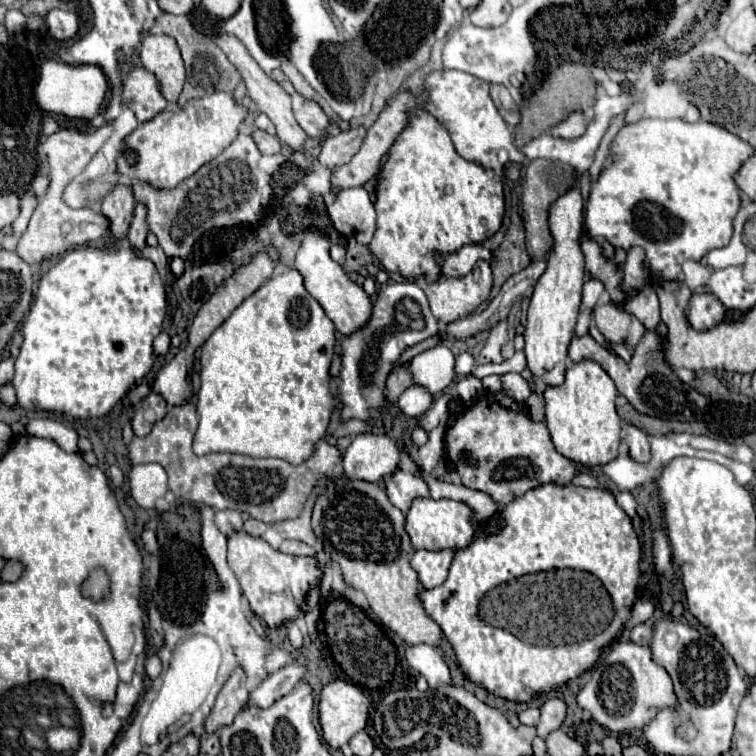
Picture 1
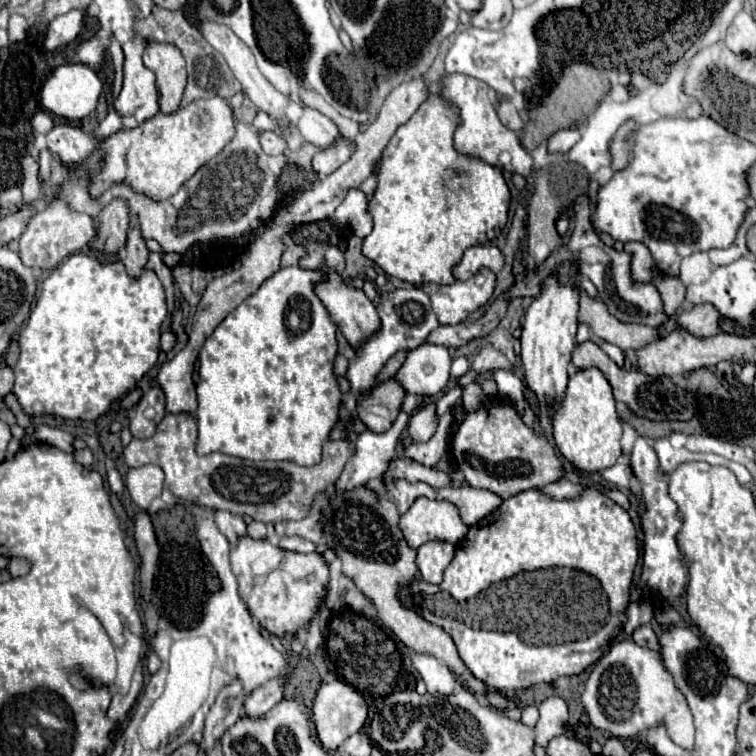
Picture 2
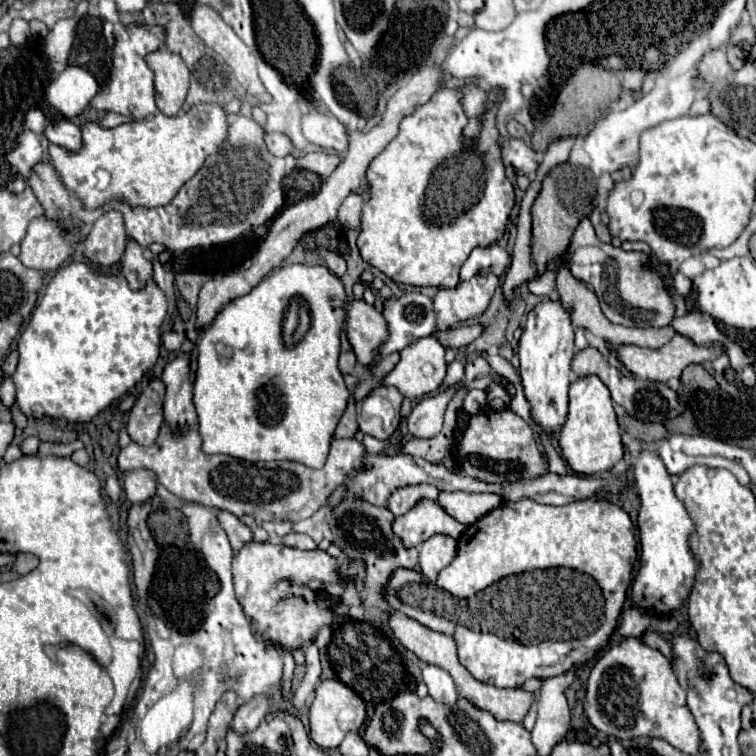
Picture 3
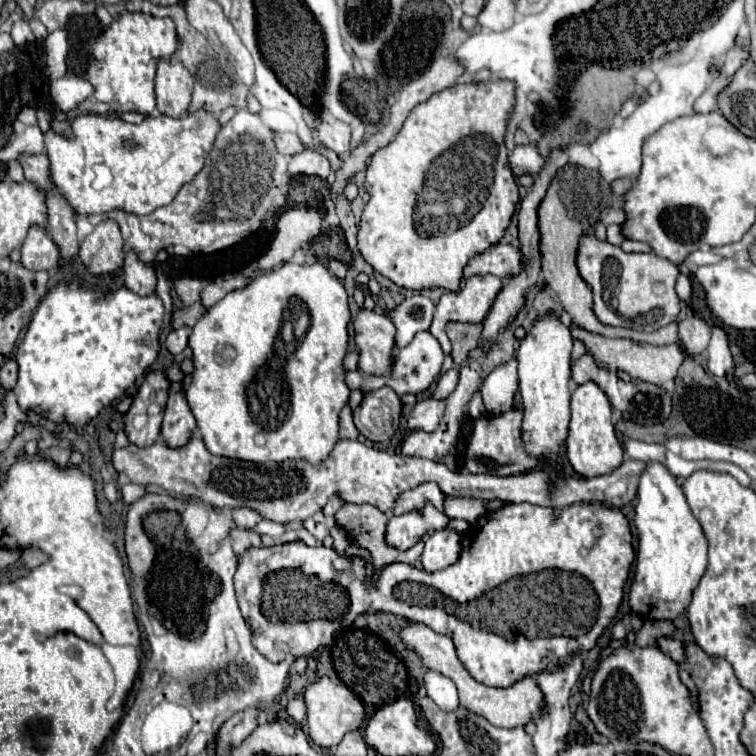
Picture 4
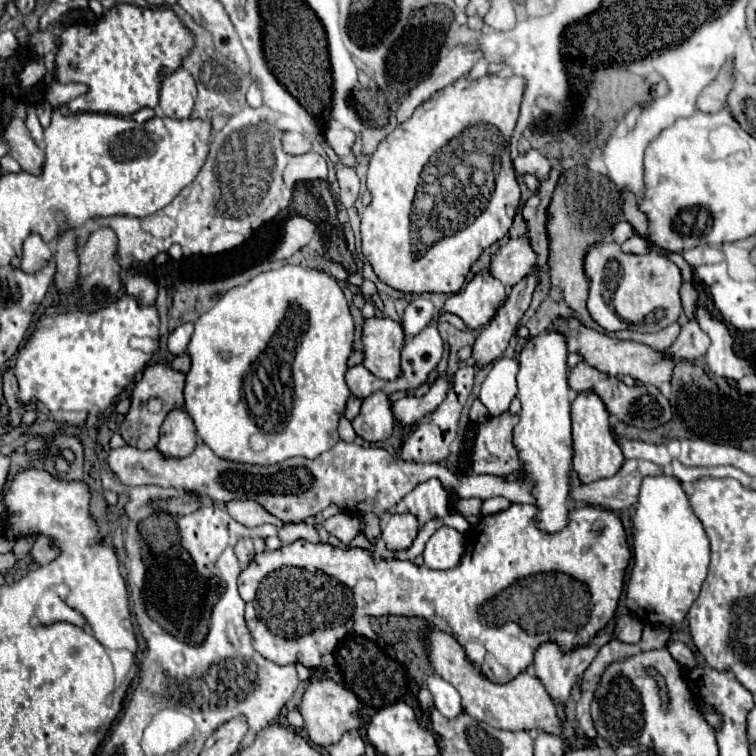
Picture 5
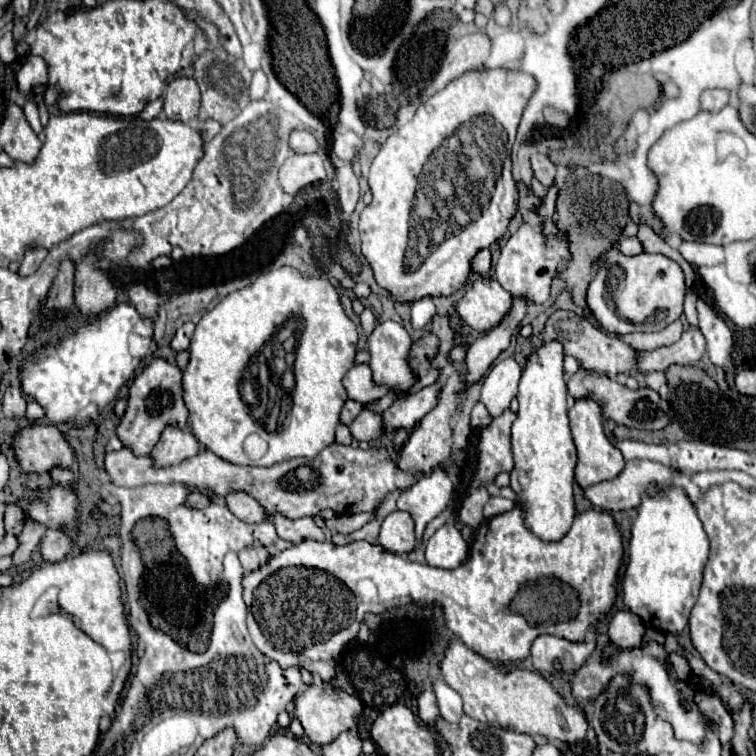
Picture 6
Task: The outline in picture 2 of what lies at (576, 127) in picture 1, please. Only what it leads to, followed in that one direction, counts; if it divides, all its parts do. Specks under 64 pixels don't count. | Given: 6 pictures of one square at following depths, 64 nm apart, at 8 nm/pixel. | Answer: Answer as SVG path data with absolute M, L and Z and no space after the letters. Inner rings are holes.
M568 128L568 130L560 130L554 136L550 136L548 140L548 154L566 154L574 144L578 142L578 128Z

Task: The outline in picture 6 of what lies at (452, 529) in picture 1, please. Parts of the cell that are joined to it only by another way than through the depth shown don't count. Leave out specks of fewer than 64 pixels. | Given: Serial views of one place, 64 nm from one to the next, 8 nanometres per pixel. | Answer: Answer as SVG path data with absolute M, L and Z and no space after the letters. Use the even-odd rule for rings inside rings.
M396 510L382 520L378 544L390 554L408 554L414 550L414 524L408 512Z

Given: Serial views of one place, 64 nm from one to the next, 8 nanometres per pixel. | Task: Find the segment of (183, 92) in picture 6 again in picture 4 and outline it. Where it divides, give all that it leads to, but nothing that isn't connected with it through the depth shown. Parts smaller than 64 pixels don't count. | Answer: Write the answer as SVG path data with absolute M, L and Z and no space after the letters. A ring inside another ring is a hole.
M160 62L156 70L158 110L166 116L180 118L188 112L194 90L192 74L180 62Z

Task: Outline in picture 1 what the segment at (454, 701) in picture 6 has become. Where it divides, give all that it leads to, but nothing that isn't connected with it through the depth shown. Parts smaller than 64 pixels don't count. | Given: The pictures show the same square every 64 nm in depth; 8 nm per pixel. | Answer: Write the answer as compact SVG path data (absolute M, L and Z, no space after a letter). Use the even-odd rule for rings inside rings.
M426 644L408 646L406 660L414 670L418 670L428 680L430 688L442 688L442 686L452 684L448 664L446 664L444 656L440 652L436 652L436 648L426 646Z

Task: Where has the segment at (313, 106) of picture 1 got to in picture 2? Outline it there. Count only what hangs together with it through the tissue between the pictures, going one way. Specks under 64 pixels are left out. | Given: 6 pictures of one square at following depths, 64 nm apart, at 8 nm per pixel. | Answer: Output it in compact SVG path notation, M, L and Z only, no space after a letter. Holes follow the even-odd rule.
M304 108L304 114L298 120L298 128L306 142L320 148L328 148L328 144L336 144L336 140L340 140L338 126L328 116L312 108Z

